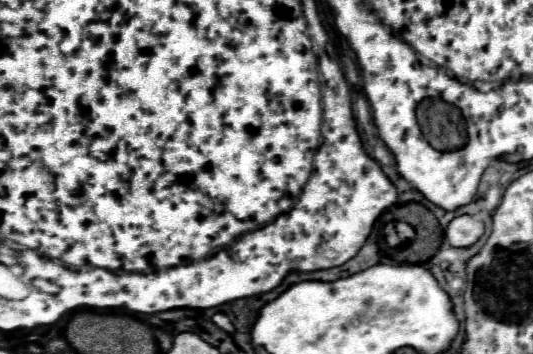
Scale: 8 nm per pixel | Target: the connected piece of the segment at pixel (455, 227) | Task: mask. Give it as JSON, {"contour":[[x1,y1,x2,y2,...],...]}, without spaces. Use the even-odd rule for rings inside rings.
{"contour":[[463,214,463,216,455,216,447,230,445,230,445,240,451,244,451,246,457,246,457,248,467,248,471,244,475,244,481,234,485,232,485,226,481,220,477,220,475,216,469,216,469,214]]}

